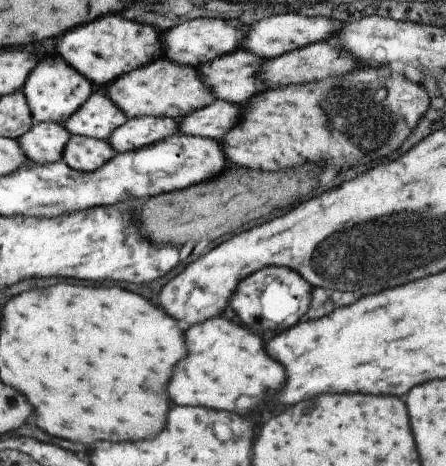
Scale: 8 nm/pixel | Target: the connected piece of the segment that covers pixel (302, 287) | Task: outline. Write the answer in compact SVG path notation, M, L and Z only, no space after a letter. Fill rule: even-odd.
M270 266L270 268L264 268L264 270L257 270L254 274L248 275L242 279L242 282L238 284L230 304L236 312L236 320L250 326L256 334L262 334L266 330L270 332L280 332L280 330L286 330L286 328L292 328L294 324L300 322L300 318L306 314L306 310L310 308L310 296L312 294L312 286L302 278L298 276L294 270L288 270L288 268L276 268L276 266ZM268 290L274 290L274 302L284 302L282 304L282 310L276 310L276 320L269 321L262 317L262 298Z

